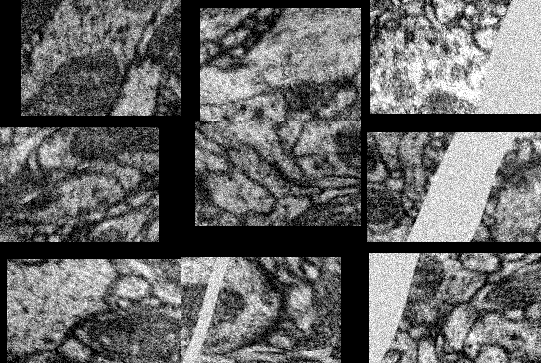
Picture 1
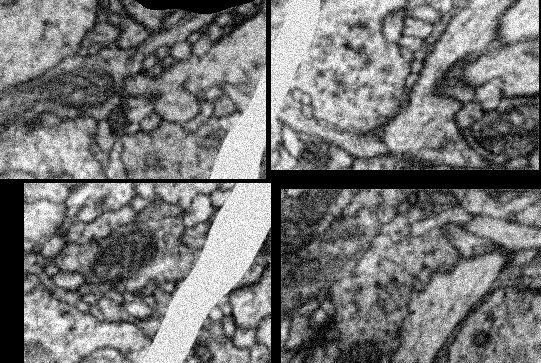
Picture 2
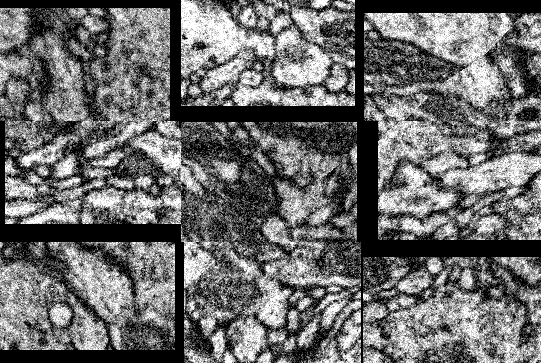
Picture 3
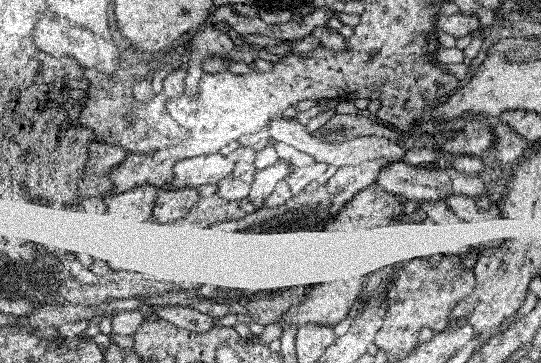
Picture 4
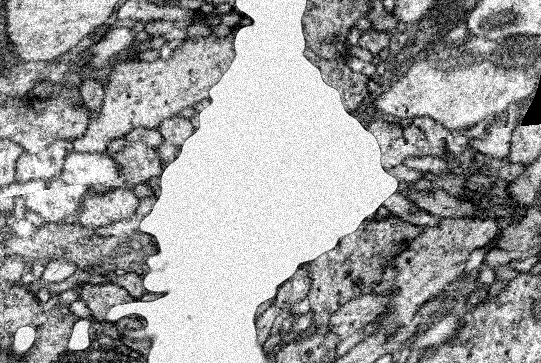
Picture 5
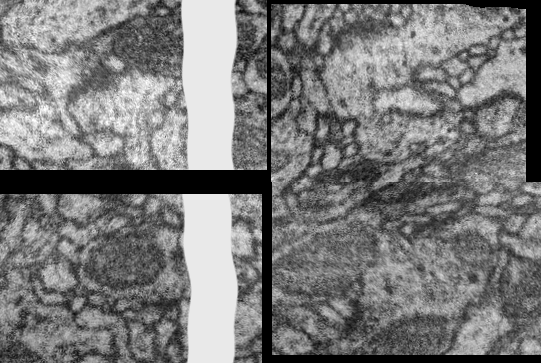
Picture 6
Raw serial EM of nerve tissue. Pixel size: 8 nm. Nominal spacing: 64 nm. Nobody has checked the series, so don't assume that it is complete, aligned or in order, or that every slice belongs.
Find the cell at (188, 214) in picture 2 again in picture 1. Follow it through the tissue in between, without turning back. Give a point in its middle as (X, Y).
(478, 258)

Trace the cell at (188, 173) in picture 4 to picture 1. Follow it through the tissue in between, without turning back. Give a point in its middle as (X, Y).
(240, 192)

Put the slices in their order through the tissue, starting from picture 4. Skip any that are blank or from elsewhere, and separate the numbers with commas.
4, 5, 2, 3, 6, 1

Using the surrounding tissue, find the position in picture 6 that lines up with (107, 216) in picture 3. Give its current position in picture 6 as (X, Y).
(467, 245)

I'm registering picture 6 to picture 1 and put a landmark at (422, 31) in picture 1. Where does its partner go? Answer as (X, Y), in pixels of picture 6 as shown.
(16, 301)

